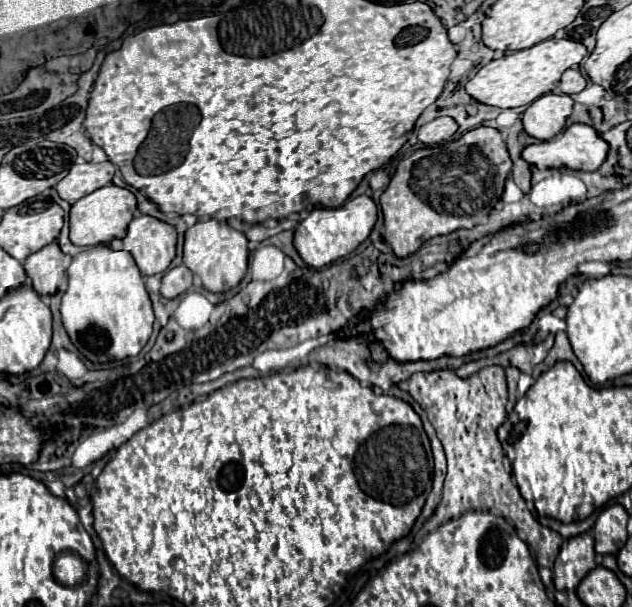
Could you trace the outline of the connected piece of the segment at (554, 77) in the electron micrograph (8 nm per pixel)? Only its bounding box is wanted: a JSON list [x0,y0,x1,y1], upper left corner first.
[466,39,586,109]

